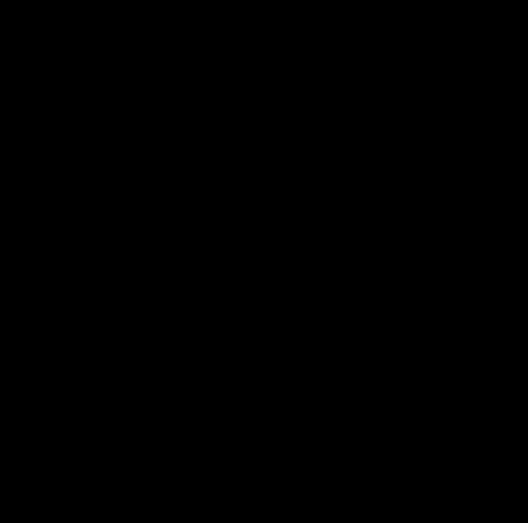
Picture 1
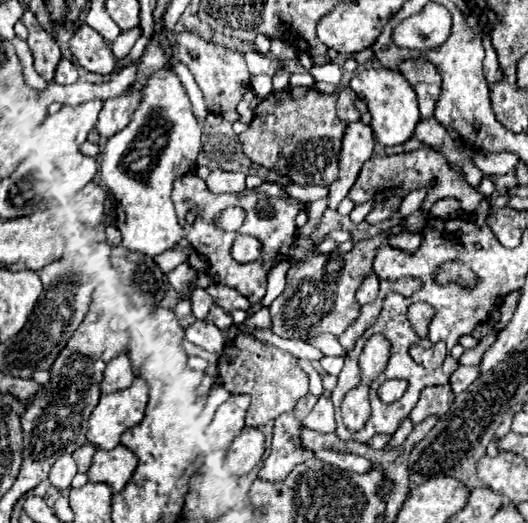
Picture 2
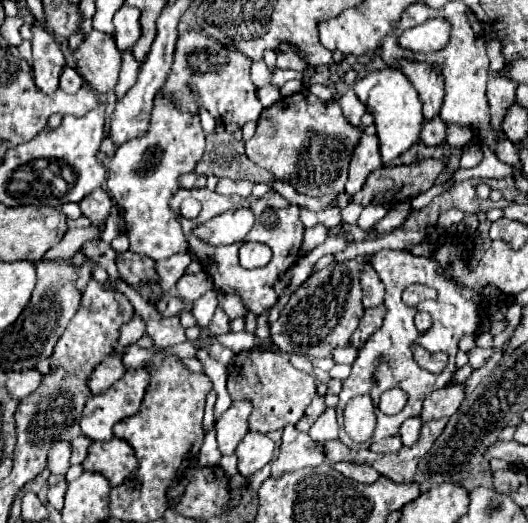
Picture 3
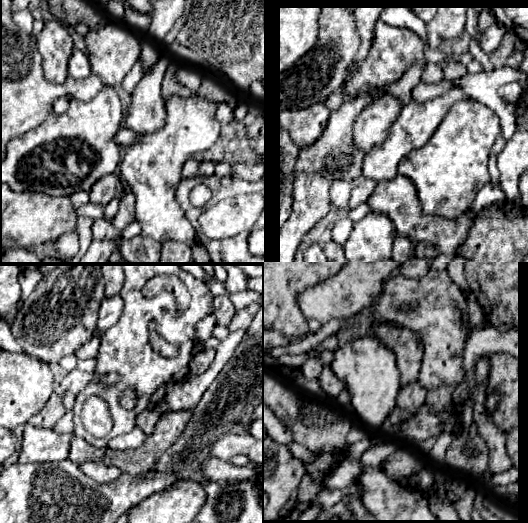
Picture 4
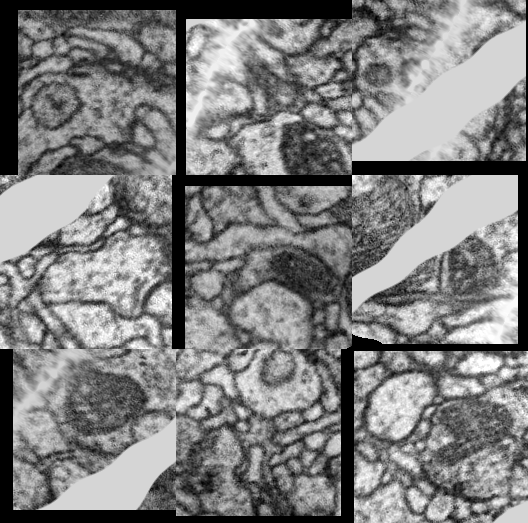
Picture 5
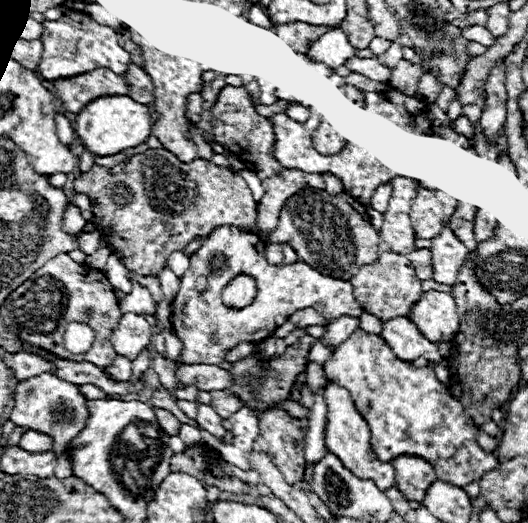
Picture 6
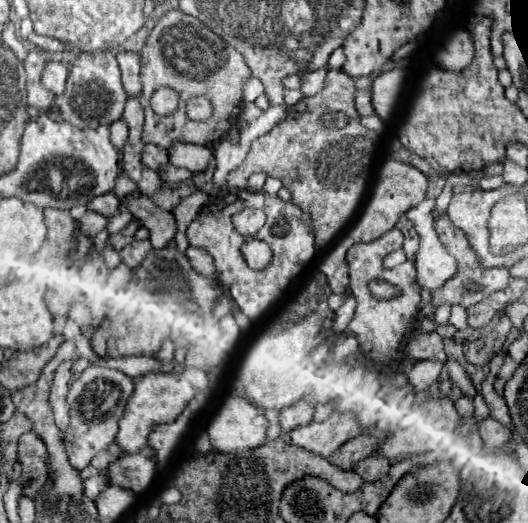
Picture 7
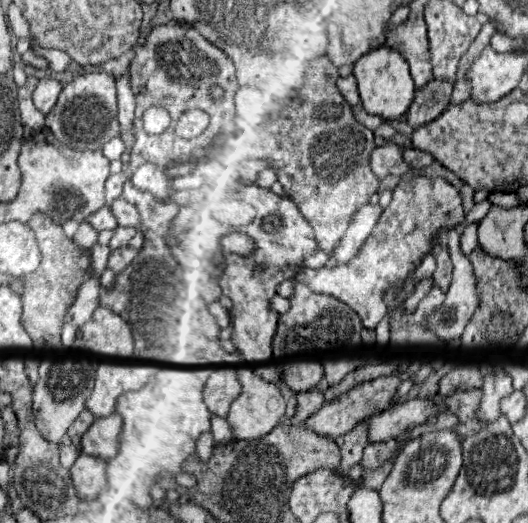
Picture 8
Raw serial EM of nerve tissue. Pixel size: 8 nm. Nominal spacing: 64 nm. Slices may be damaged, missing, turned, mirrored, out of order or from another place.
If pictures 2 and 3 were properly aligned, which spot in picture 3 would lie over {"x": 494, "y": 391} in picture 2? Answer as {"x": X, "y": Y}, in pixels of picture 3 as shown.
{"x": 499, "y": 399}

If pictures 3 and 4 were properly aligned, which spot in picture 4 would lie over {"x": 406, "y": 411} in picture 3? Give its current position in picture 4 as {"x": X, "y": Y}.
{"x": 145, "y": 407}

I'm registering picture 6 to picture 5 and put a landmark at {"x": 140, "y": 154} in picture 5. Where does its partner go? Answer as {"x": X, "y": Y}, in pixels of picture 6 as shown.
{"x": 367, "y": 217}

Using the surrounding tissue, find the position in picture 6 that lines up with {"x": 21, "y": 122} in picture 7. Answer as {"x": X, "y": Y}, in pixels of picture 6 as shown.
{"x": 71, "y": 488}

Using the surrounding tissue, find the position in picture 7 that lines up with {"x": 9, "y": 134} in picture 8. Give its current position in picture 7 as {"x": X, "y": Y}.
{"x": 13, "y": 115}

